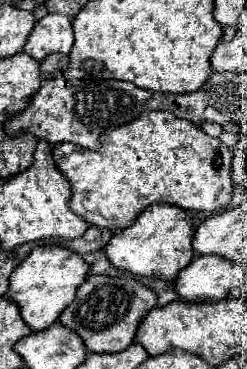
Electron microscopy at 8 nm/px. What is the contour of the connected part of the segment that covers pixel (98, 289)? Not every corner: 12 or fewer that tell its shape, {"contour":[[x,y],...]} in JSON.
{"contour":[[88,275],[60,323],[90,353],[134,341],[156,293],[134,275]]}

